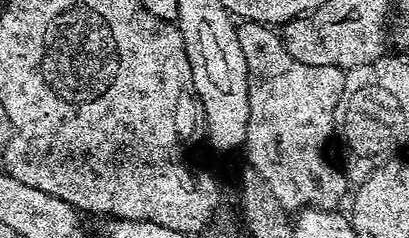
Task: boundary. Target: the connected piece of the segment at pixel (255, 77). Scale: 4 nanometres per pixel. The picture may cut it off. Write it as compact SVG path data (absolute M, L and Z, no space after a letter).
M247 20L241 21L236 27L242 56L246 56L250 92L250 120L246 124L246 140L242 147L243 153L248 153L247 165L258 172L262 180L266 180L278 204L282 204L289 212L299 212L305 208L330 210L339 207L344 193L345 198L349 193L350 183L339 165L332 166L328 145L332 142L332 134L334 138L338 130L336 105L344 91L345 71L337 66L315 66L294 60L294 56L286 52L283 37L272 30L275 29L271 25Z

